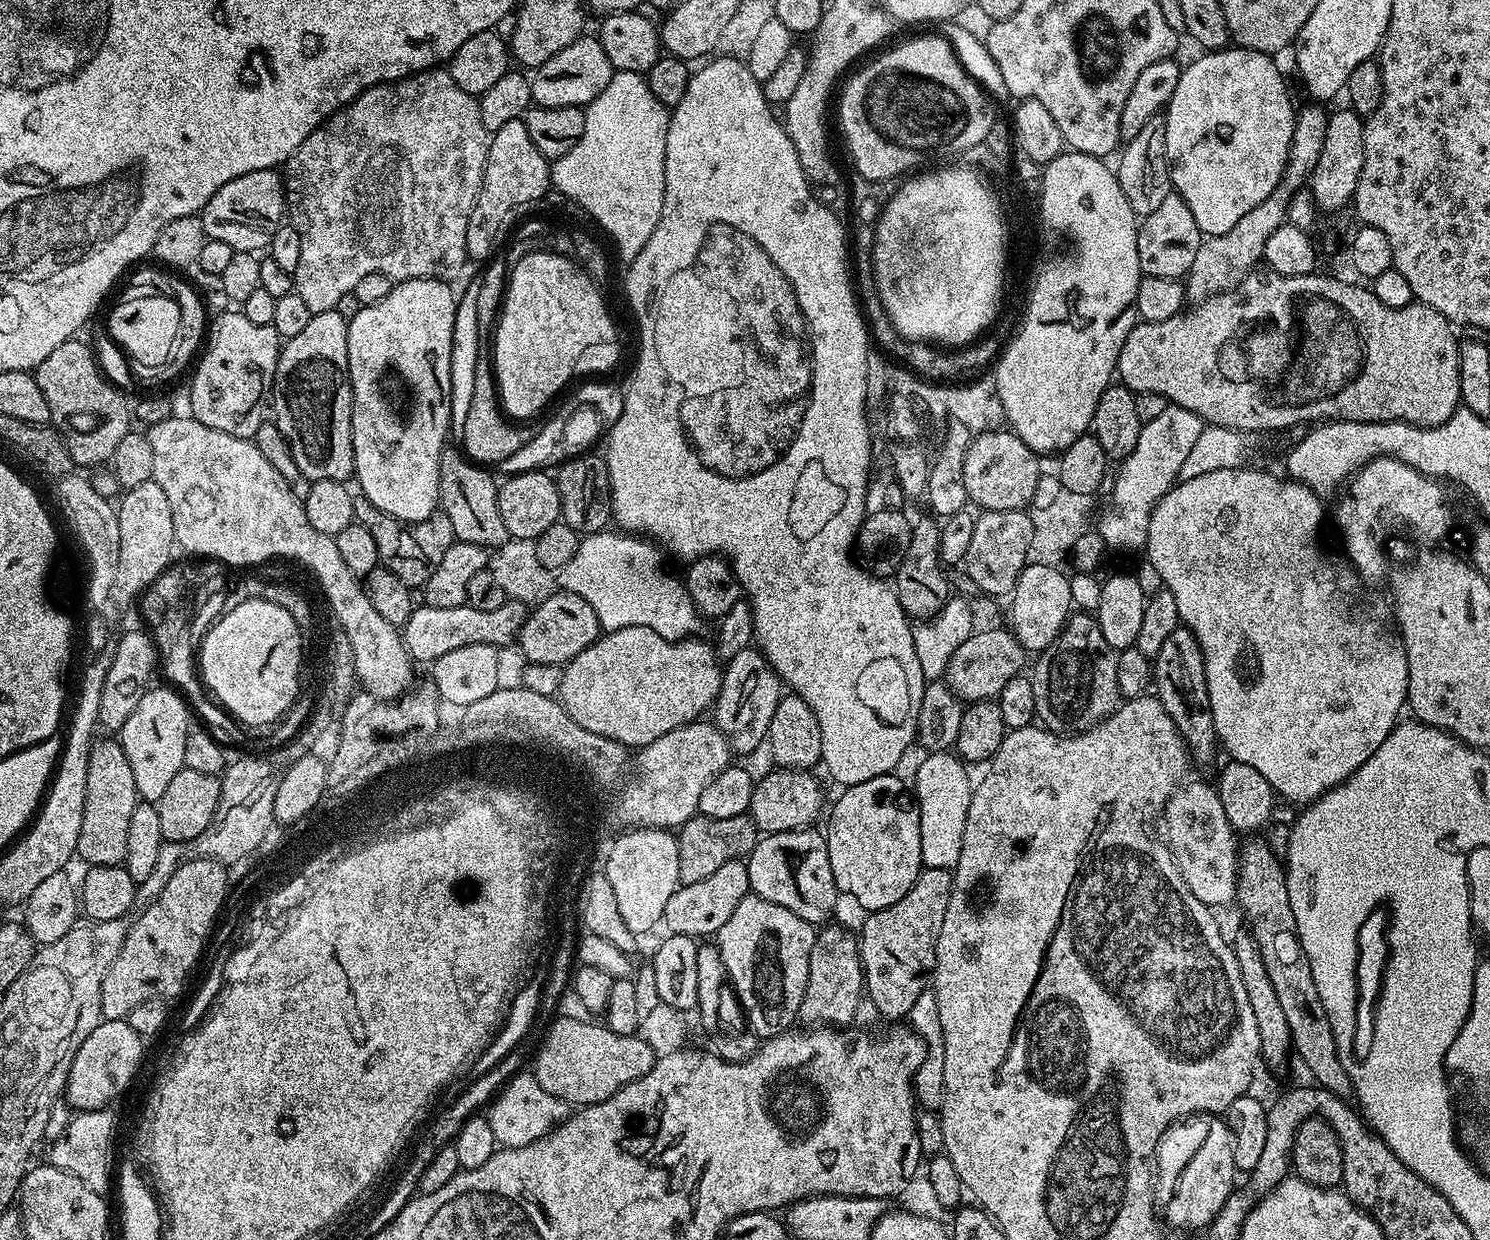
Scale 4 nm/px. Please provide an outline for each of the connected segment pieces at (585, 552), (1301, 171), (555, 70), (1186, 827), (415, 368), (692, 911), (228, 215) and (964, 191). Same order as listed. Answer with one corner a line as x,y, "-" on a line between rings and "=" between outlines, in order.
620,530
589,532
580,536
580,545
578,550
574,550
574,558
570,558
570,562
560,569
559,587
565,592
578,594
578,598
586,598
594,614
598,614
598,622
605,633
626,626
646,626
667,640
703,637
704,631
710,627
709,621
694,606
683,579
679,575
671,576
666,569
660,568
659,551
661,549
651,539
639,534
625,534
=
1308,106
1300,108
1296,114
1294,138
1288,151
1288,164
1284,168
1284,177
1274,186
1270,198
1266,202
1258,202
1250,214
1245,214
1232,229
1221,236
1210,236
1201,239
1198,254
1194,258
1194,266
1190,266
1186,277
1186,296
1189,301
1203,302
1220,292
1229,292
1237,288
1250,273
1257,271
1263,261
1266,242
1270,234
1278,230
1287,221
1287,208
1292,196
1301,191
1311,181
1314,166
1318,166
1318,154
1322,154
1322,142
1326,142
1326,122
1329,118
1323,107
=
582,34
570,46
558,50
554,58
542,62
542,66
531,73
532,103
538,108
557,108
558,106
574,106
584,108
610,82
613,74
610,58
606,58
606,50
602,50
599,39
595,35
=
1202,781
1181,783
1172,793
1162,813
1162,825
1168,831
1166,843
1182,874
1182,882
1190,886
1194,898
1213,910
1236,899
1236,865
1238,836
1222,810
1219,791
=
429,278
426,280
401,280
377,304
361,306
358,314
348,321
348,381
352,383
352,445
354,446
354,480
360,483
359,491
378,510
405,522
415,522
430,518
437,511
440,502
440,455
444,453
450,436
450,350
454,338
454,314
456,313
457,293
452,293
451,283
=
731,860
722,862
714,874
702,878
702,882
690,882
681,884
674,894
670,894
666,901
666,910
664,911
663,927
668,927
667,931
673,936
690,936
693,938
712,938
720,931
722,926
726,926
726,921
730,919
730,914
734,914
734,909
738,907
738,902
750,894
750,874
748,865
744,860
=
276,168
242,174
226,182
226,186
206,202
199,218
210,240
226,242
233,252
259,253
260,248
267,249
271,245
274,234
286,220
284,177
=
940,166
937,172
928,172
932,170
924,170
919,174
913,175
911,178
905,179
903,183
899,185
896,189
896,193
890,197
888,201
884,203
884,208
880,212
880,216
877,218
875,226
875,236
873,238
873,244
871,249
871,266
872,266
872,276
876,284
876,295
880,297
880,305
884,308
886,314
889,315
890,322
894,326
894,330
897,331
898,335
904,337
908,341
925,341
931,342
937,346
967,346
977,338
983,337
980,336
989,331
987,320
988,316
992,316
994,309
994,302
999,299
999,292
1006,288
1006,281
1000,276
1000,265
1001,265
1001,229
1000,229
1000,219
997,216
996,204
993,204
992,197
988,196
988,192
981,188
980,181
976,180
979,173
975,176
970,175
970,170
966,166
959,166
960,168
944,168
948,166

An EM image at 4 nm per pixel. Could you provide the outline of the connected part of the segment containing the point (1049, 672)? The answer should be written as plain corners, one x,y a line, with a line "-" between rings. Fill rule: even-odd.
1072,614
1064,631
1060,633
1051,646
1035,657
1036,669
1030,672
1030,679
1034,686
1034,706
1039,723
1049,732
1061,734
1075,734
1085,732
1102,723
1112,712
1115,712
1122,703
1118,690
1118,652
1102,638
1102,630
1098,626
1095,615

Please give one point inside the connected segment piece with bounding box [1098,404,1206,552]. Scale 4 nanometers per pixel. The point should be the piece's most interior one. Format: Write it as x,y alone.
1144,477

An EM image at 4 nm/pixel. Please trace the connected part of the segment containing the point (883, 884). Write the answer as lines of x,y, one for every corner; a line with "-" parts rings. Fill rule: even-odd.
896,774
847,785
828,820
828,857
841,893
853,896
868,912
894,906
918,878
922,862
922,826
916,797

